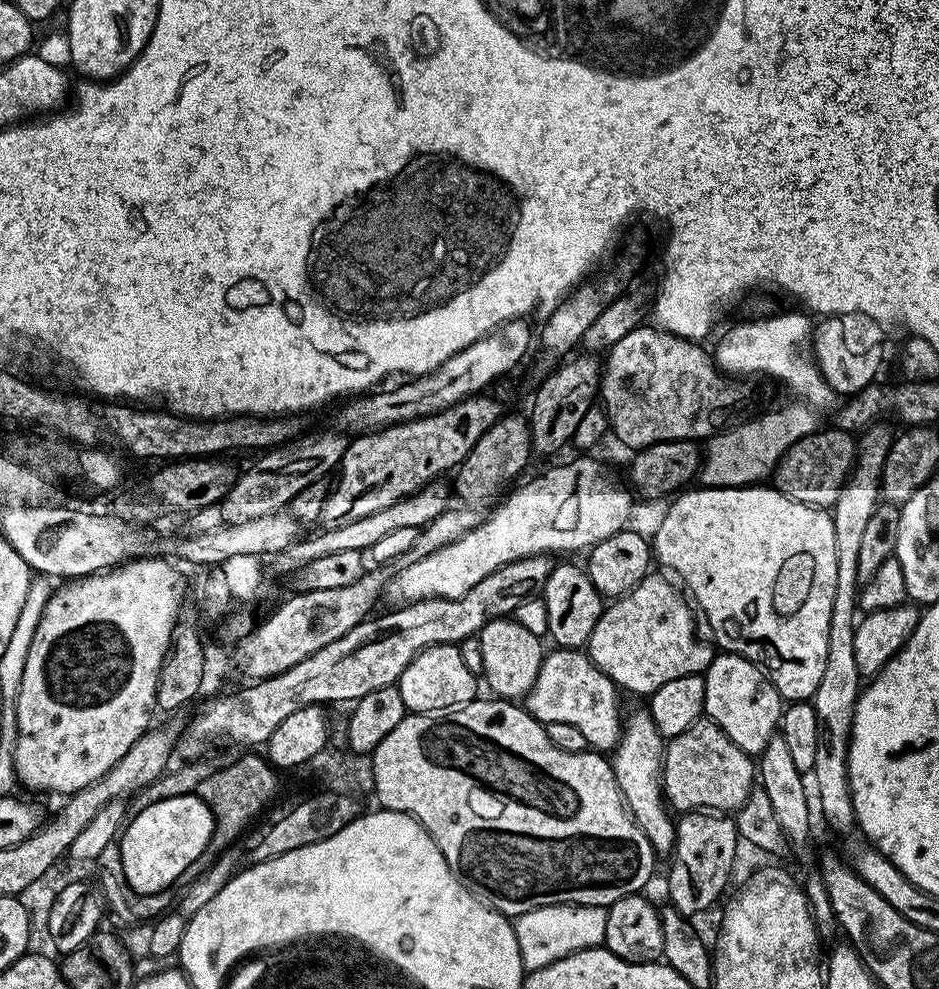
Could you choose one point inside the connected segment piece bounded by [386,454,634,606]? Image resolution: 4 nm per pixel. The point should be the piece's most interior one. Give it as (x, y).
(574, 506)

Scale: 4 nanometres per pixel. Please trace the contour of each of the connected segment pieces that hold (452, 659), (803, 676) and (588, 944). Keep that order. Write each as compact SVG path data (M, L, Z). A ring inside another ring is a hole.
M439 644L422 650L402 670L398 687L402 702L412 714L443 714L453 708L477 699L476 684L478 677L470 674L470 669L462 663L462 654L455 644Z
M692 486L672 502L656 533L650 536L655 563L673 568L684 579L687 595L696 599L695 607L700 607L708 619L717 649L732 652L760 667L785 701L811 701L818 682L822 682L822 670L826 670L830 610L838 582L838 550L834 550L831 511L786 498L774 486Z
M555 904L530 910L515 917L514 927L518 938L518 950L522 954L525 969L550 966L562 958L587 948L599 948L606 938L607 908L582 906L581 904Z

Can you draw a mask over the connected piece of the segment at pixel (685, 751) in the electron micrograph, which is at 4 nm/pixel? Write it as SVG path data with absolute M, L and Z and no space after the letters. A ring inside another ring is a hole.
M701 718L682 734L671 737L664 749L662 791L669 809L677 813L715 810L720 814L735 813L751 794L758 768L753 757L743 752L714 721Z

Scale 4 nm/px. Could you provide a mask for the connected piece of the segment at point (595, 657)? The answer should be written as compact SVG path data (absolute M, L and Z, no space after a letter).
M649 574L600 613L588 639L586 655L615 682L617 689L625 688L648 698L666 682L674 682L674 678L698 676L708 669L713 645L696 637L693 609L684 605L685 597L681 596L662 577Z

